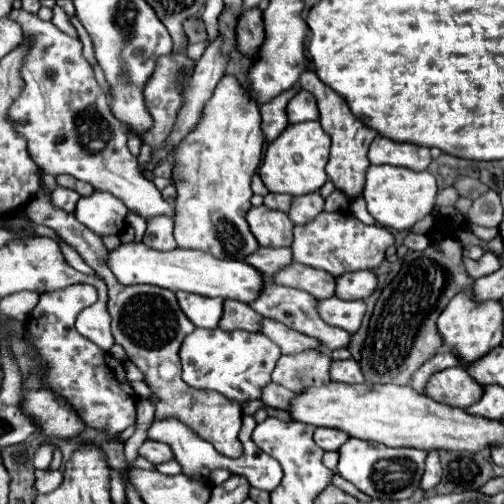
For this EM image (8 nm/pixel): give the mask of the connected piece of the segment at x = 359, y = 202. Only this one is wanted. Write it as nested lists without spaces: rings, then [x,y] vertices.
[[[360,196],[360,198],[356,198],[356,200],[352,202],[350,210],[352,210],[352,214],[354,214],[360,222],[364,222],[364,224],[376,224],[376,222],[374,222],[374,218],[368,214],[366,204],[364,204],[364,198],[362,198],[362,196]]]

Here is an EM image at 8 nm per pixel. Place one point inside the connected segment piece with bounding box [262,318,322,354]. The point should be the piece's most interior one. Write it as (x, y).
(291, 342)

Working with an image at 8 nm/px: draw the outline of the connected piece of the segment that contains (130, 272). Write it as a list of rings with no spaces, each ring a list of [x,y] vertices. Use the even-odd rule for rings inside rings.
[[[128,242],[108,252],[106,264],[114,272],[118,282],[124,286],[152,284],[172,292],[184,290],[184,292],[192,292],[200,296],[220,296],[220,298],[230,298],[238,302],[252,302],[254,298],[258,298],[264,286],[264,276],[252,266],[248,266],[246,262],[218,260],[212,254],[202,250],[174,248],[174,250],[162,252],[162,250],[152,250],[150,246],[144,246],[144,242]]]

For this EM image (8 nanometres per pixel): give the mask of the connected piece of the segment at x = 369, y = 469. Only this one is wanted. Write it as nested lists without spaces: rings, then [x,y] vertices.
[[[350,438],[338,450],[338,474],[352,482],[360,492],[378,500],[406,500],[420,486],[420,478],[424,472],[426,452],[416,448],[388,448],[372,442],[364,442],[358,438]]]

